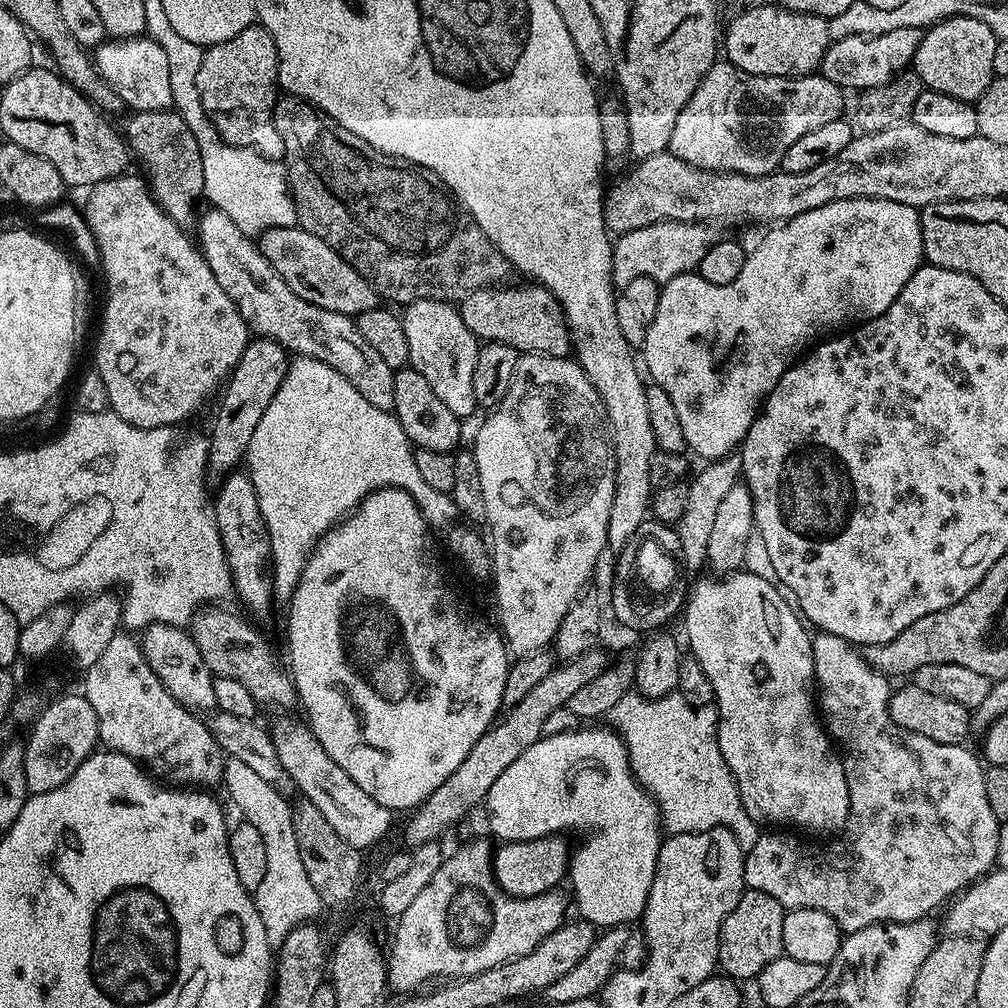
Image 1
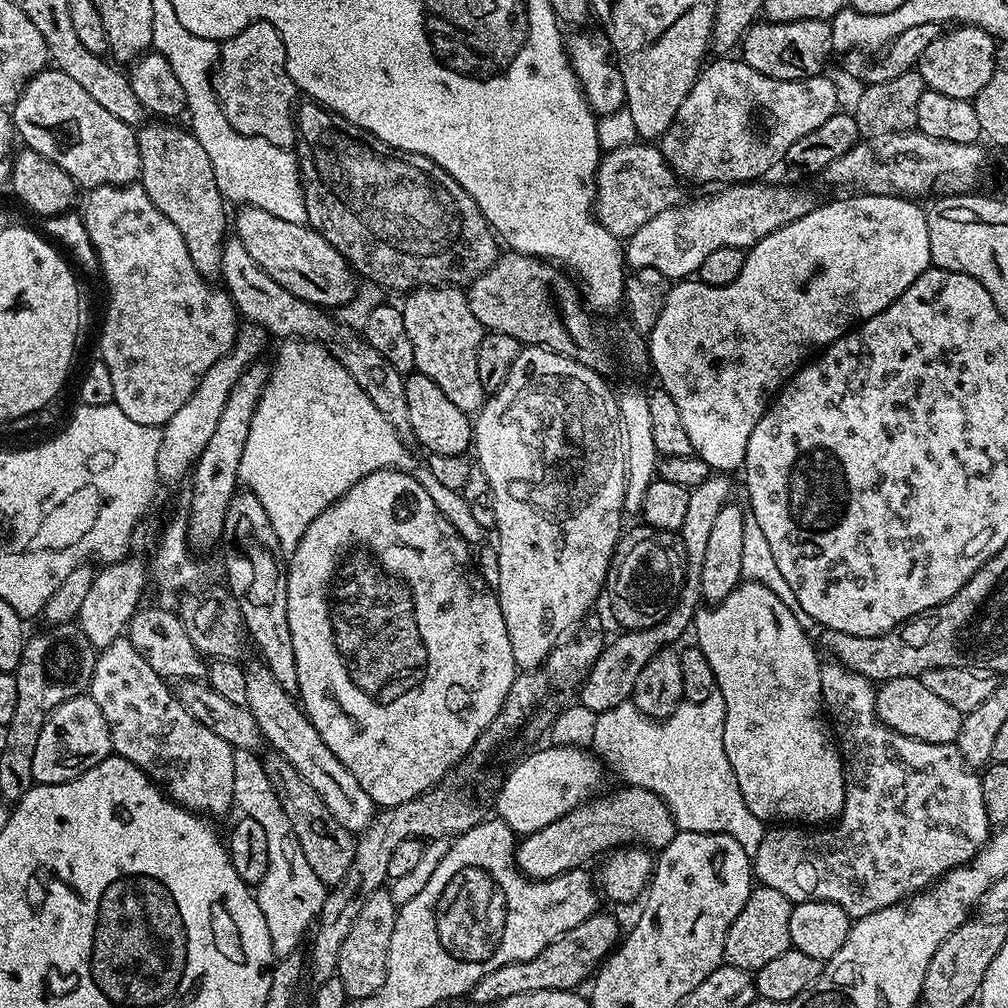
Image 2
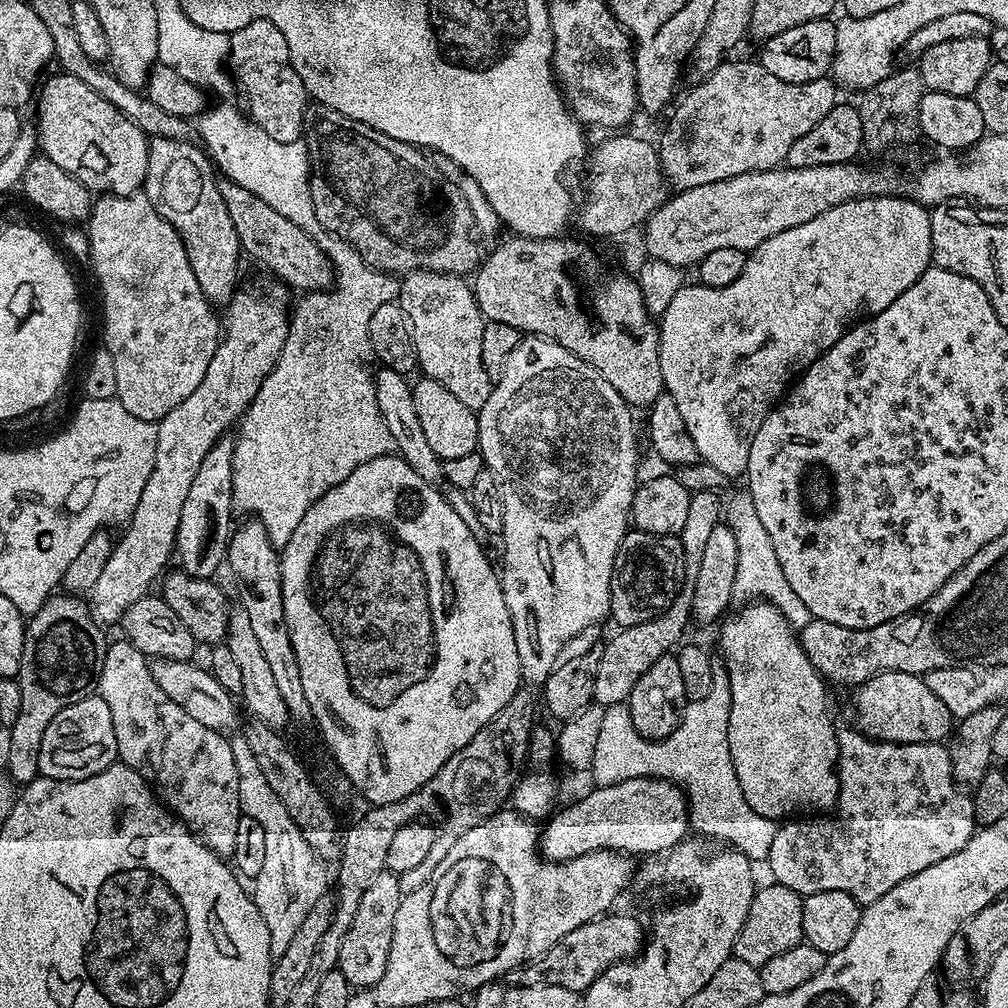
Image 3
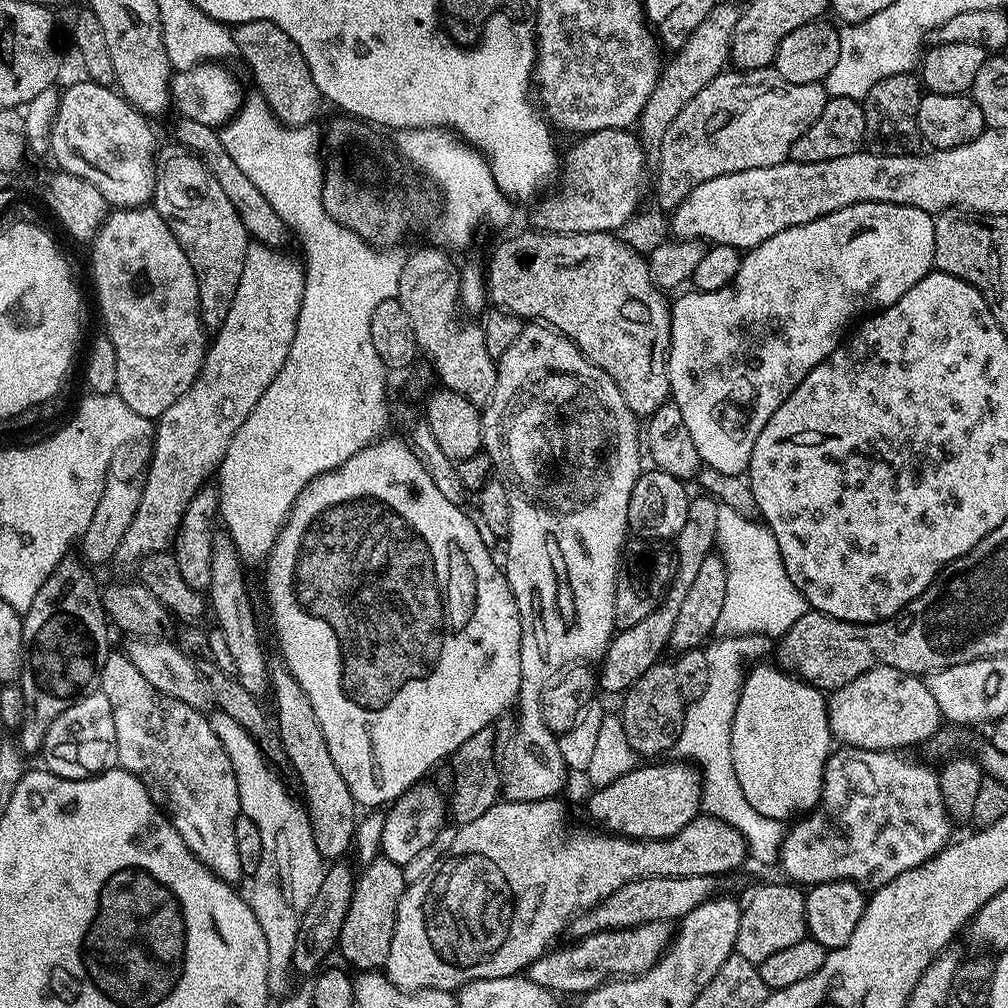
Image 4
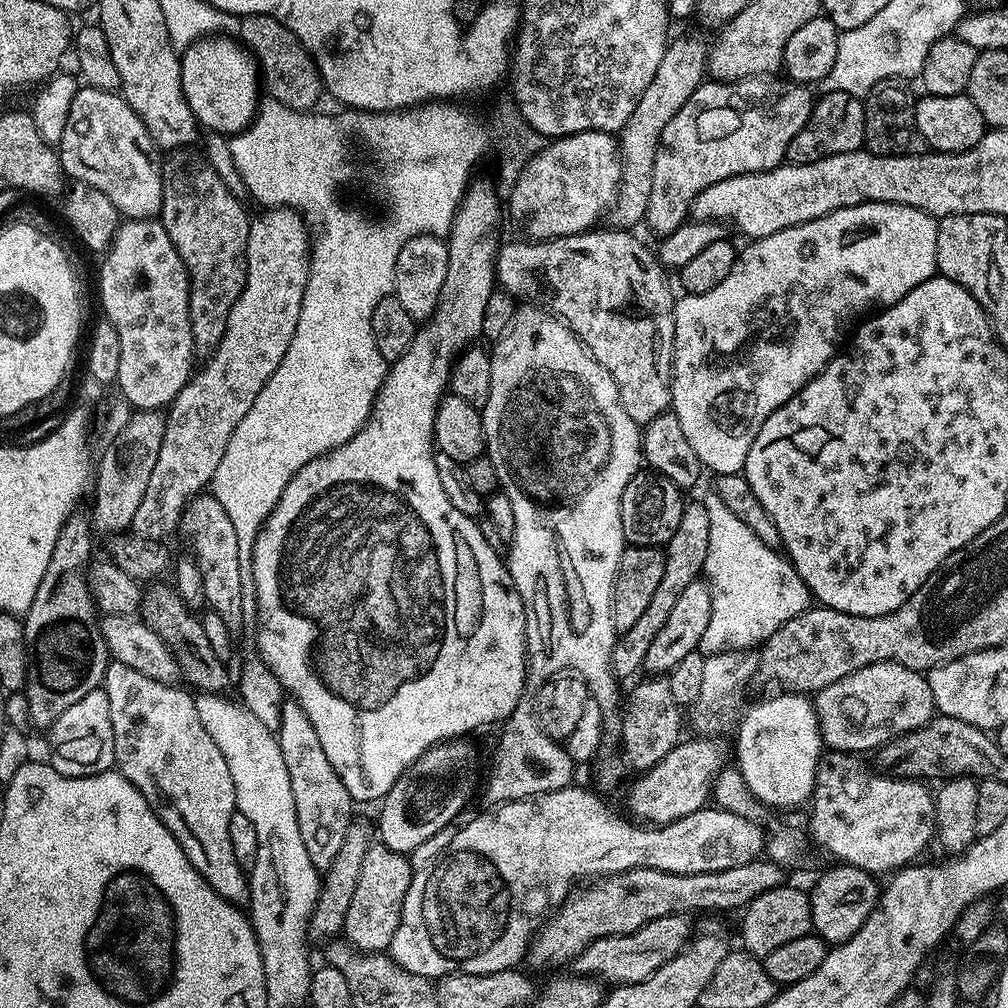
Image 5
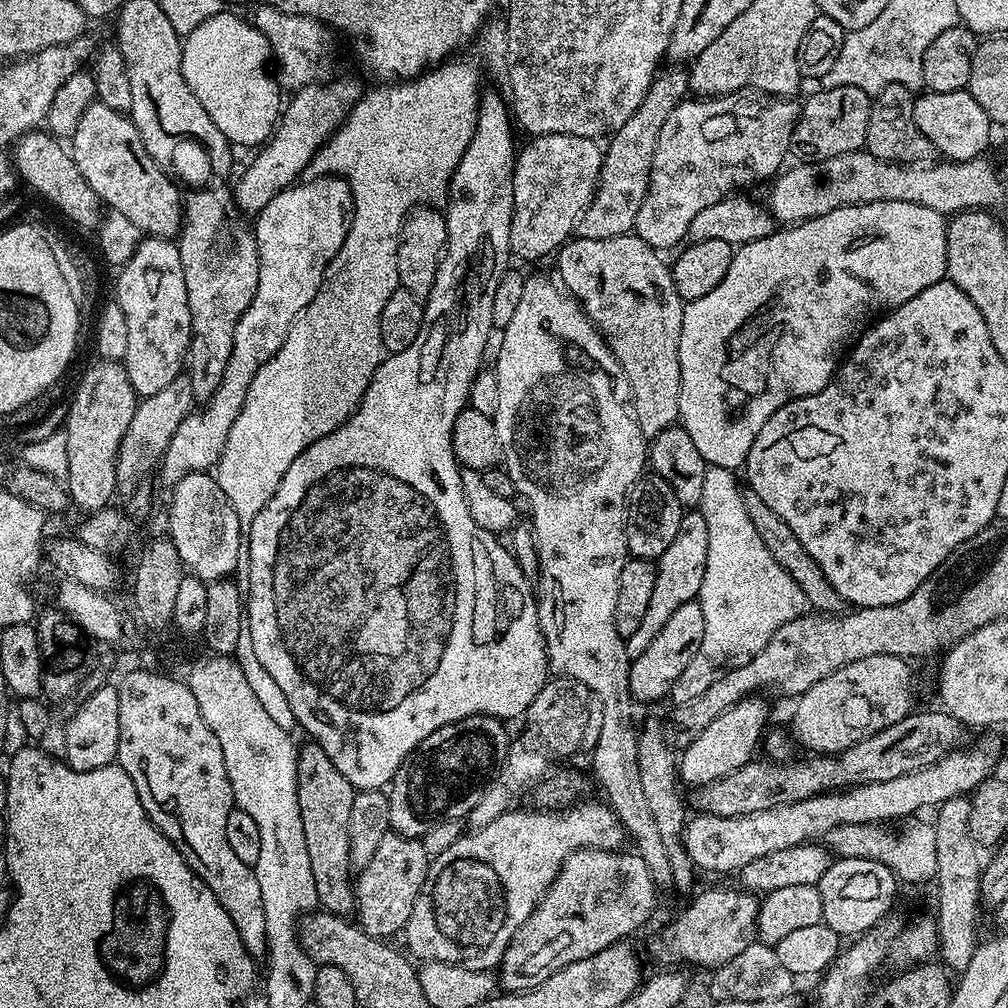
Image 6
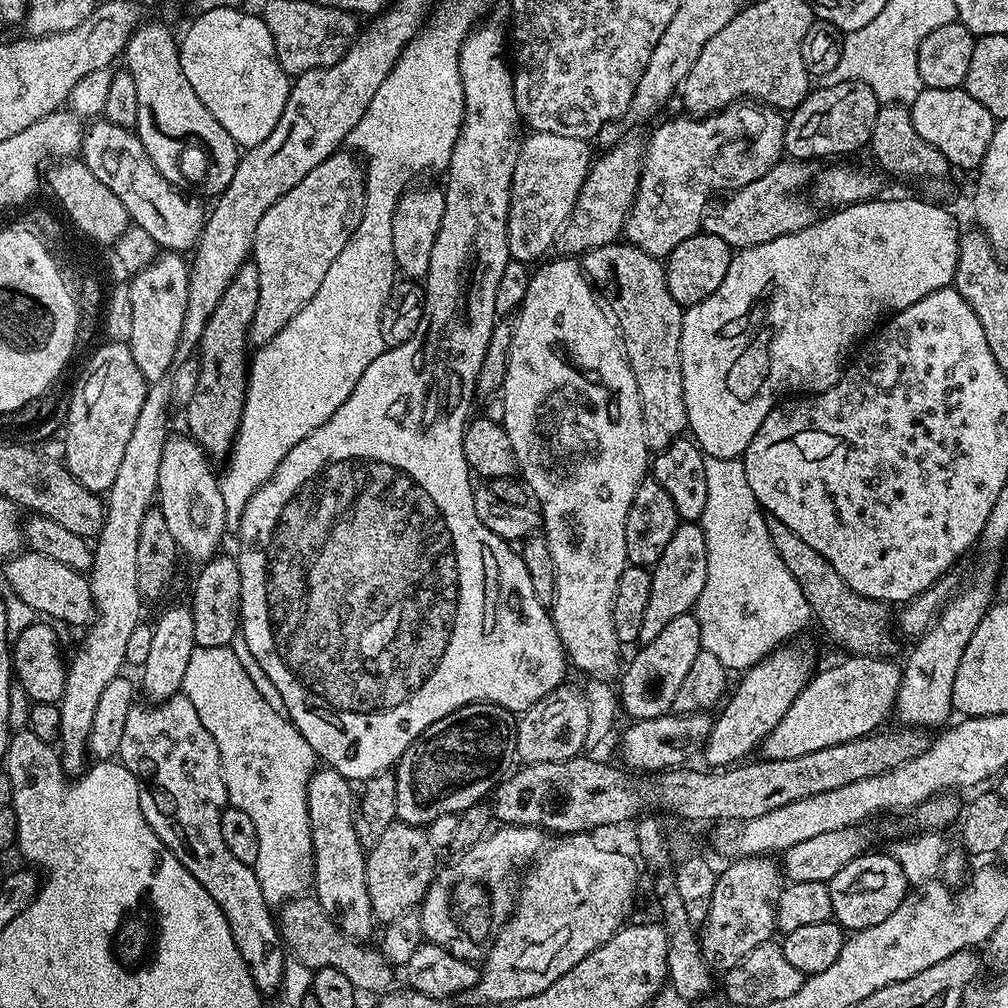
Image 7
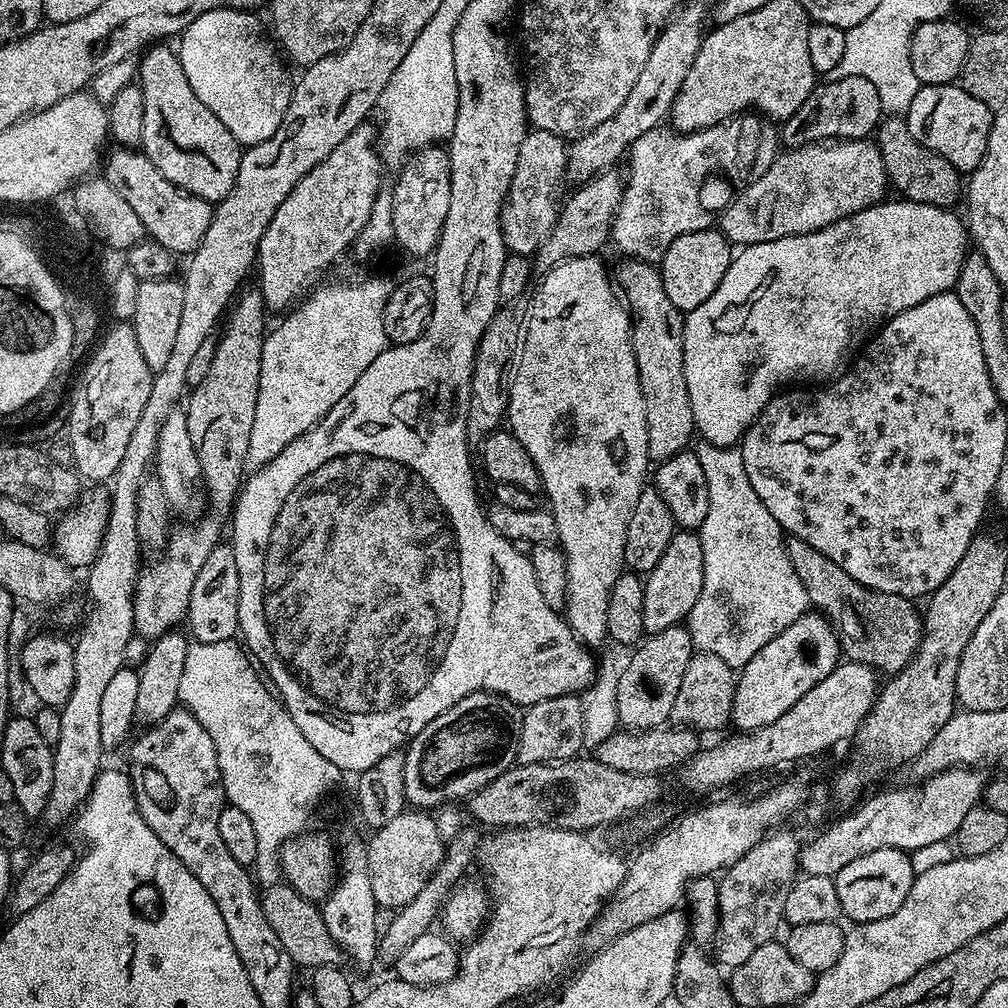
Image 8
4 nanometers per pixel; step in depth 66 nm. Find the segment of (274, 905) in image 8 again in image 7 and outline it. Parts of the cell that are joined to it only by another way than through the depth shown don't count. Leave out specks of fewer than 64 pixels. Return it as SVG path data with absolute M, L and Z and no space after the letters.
M311 895L297 896L283 905L278 912L278 927L283 947L290 953L291 959L298 963L305 964L313 970L318 968L342 970L342 974L350 978L350 982L360 994L364 992L384 994L393 987L393 965L389 964L375 947L367 948L369 946L367 943L345 934Z

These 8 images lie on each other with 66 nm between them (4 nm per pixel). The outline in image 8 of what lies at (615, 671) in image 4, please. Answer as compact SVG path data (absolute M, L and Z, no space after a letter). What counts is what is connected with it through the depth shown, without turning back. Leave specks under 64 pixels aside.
M678 530L670 538L658 566L646 573L644 580L644 597L642 598L642 626L648 636L658 634L675 624L684 624L698 594L702 594L704 577L704 555L699 535L692 530Z

